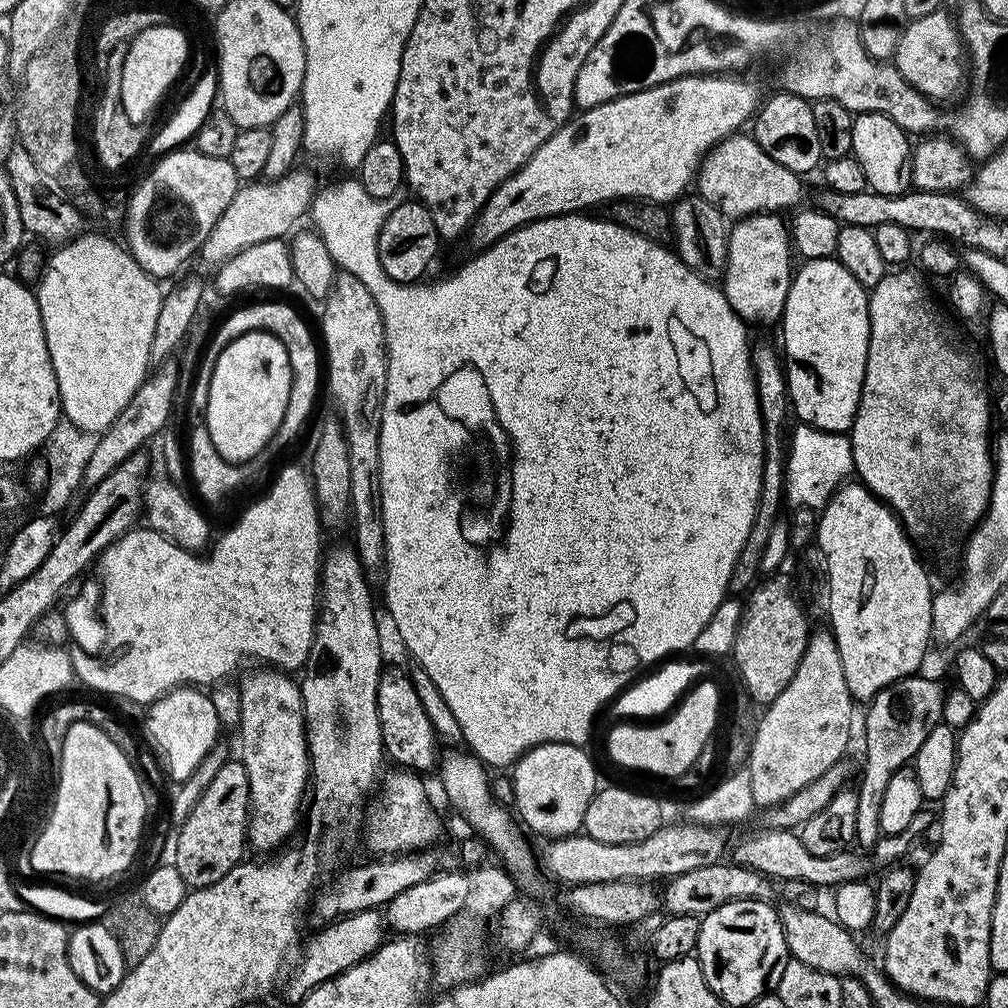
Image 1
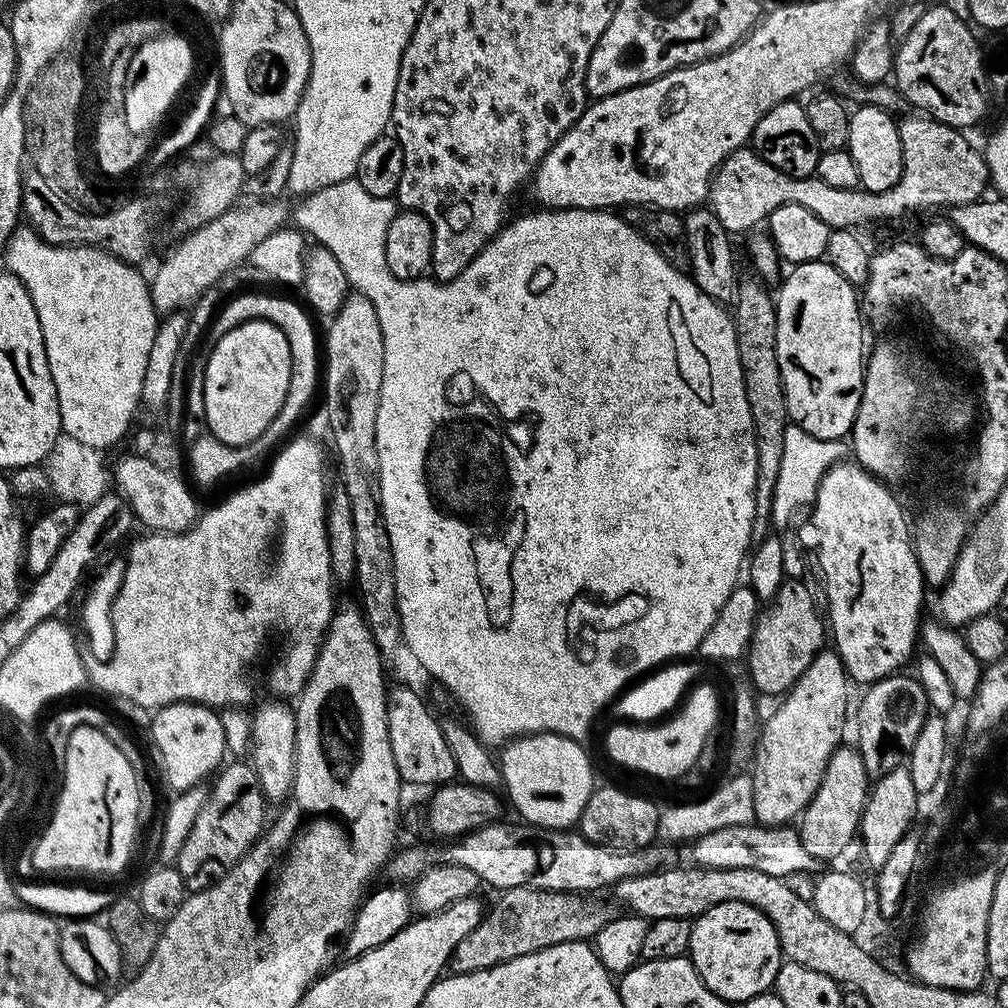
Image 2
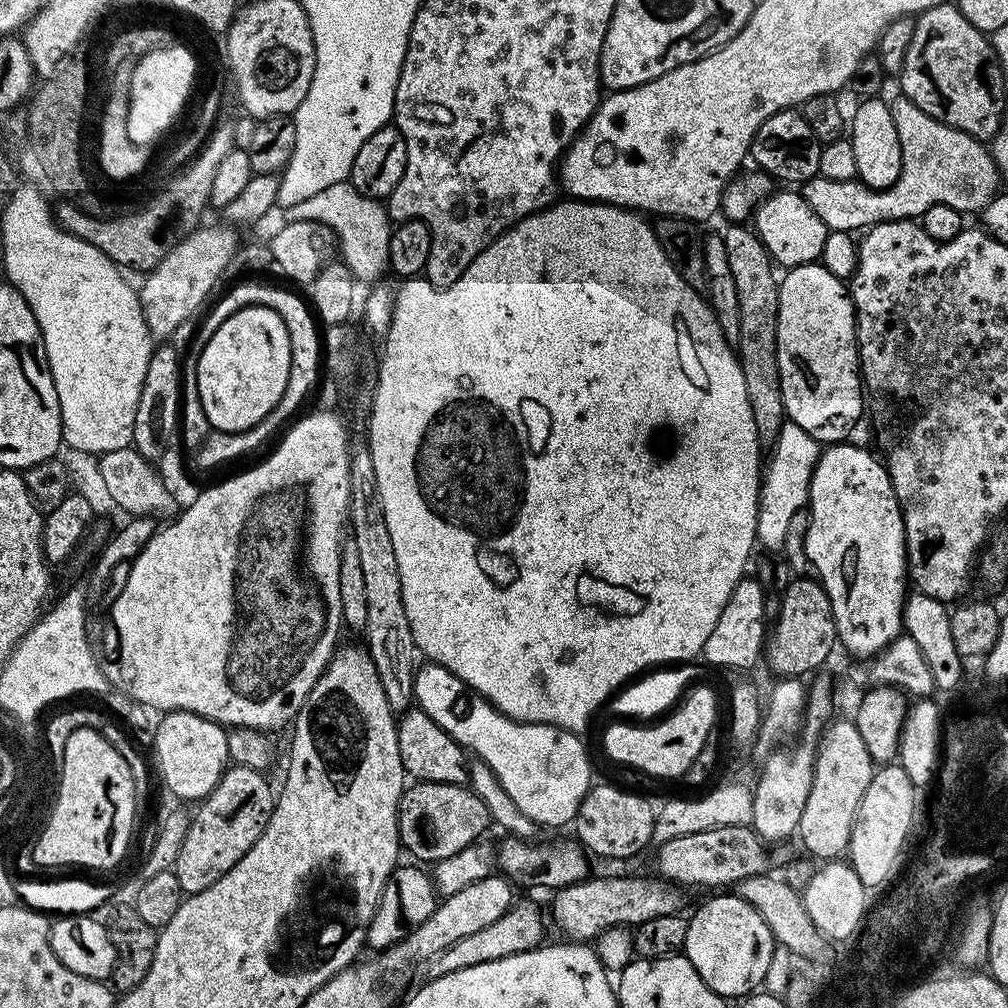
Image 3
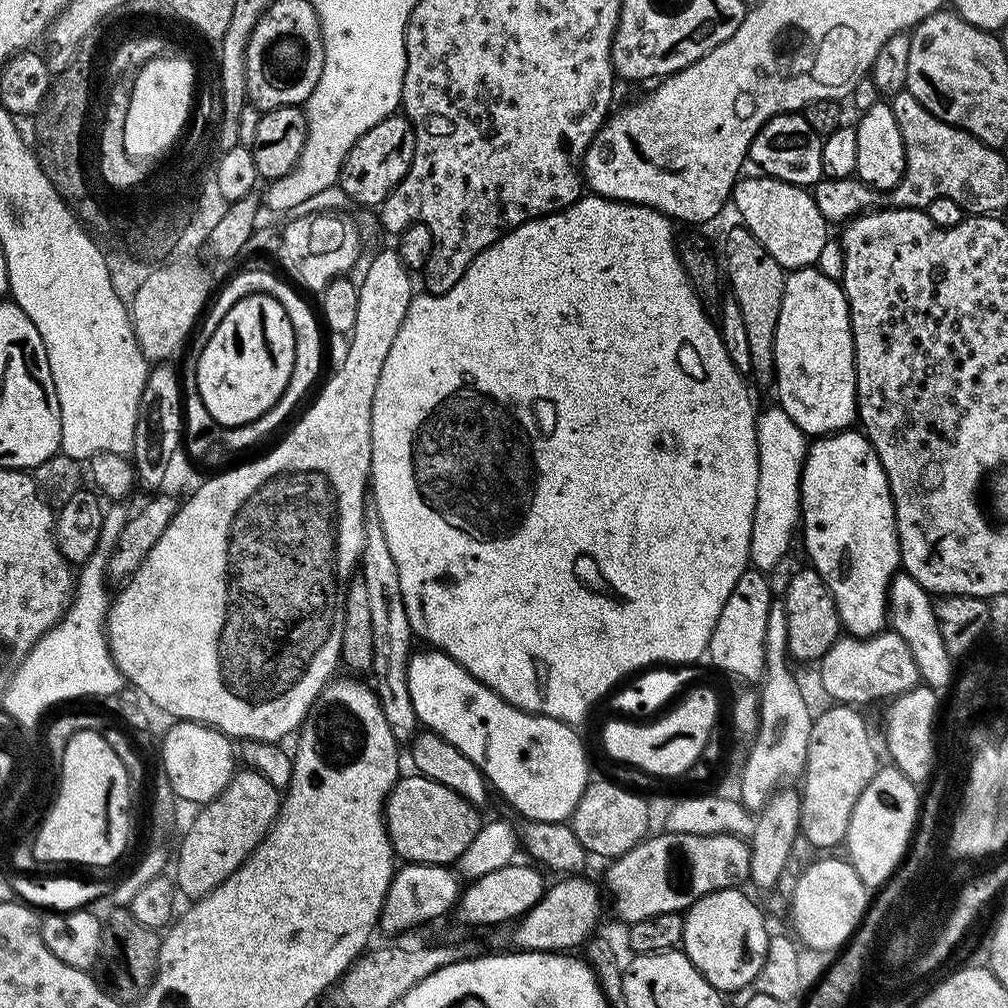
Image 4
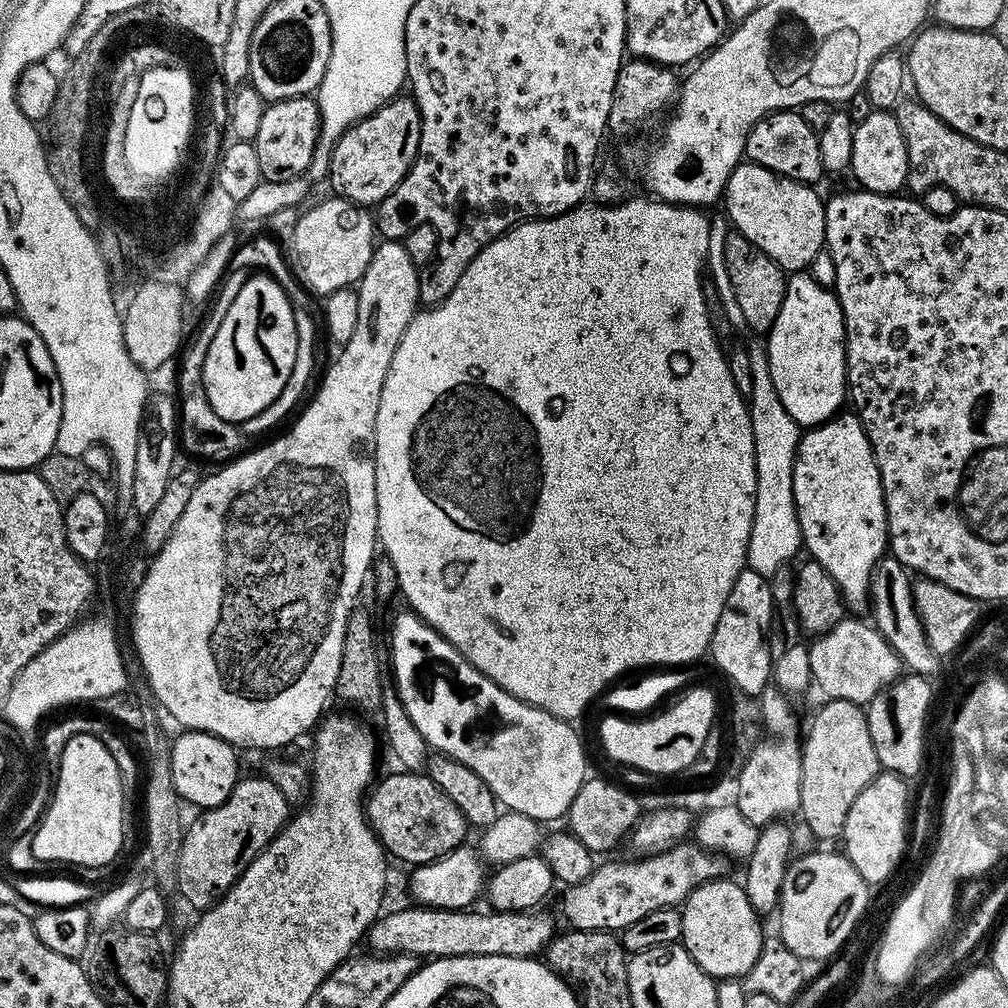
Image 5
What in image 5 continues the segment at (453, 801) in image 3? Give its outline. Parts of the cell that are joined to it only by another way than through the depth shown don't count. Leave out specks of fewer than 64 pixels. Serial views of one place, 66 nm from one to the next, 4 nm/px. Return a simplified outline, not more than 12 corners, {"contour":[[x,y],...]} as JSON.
{"contour":[[424,772],[381,775],[368,825],[419,866],[461,847],[462,810]]}

